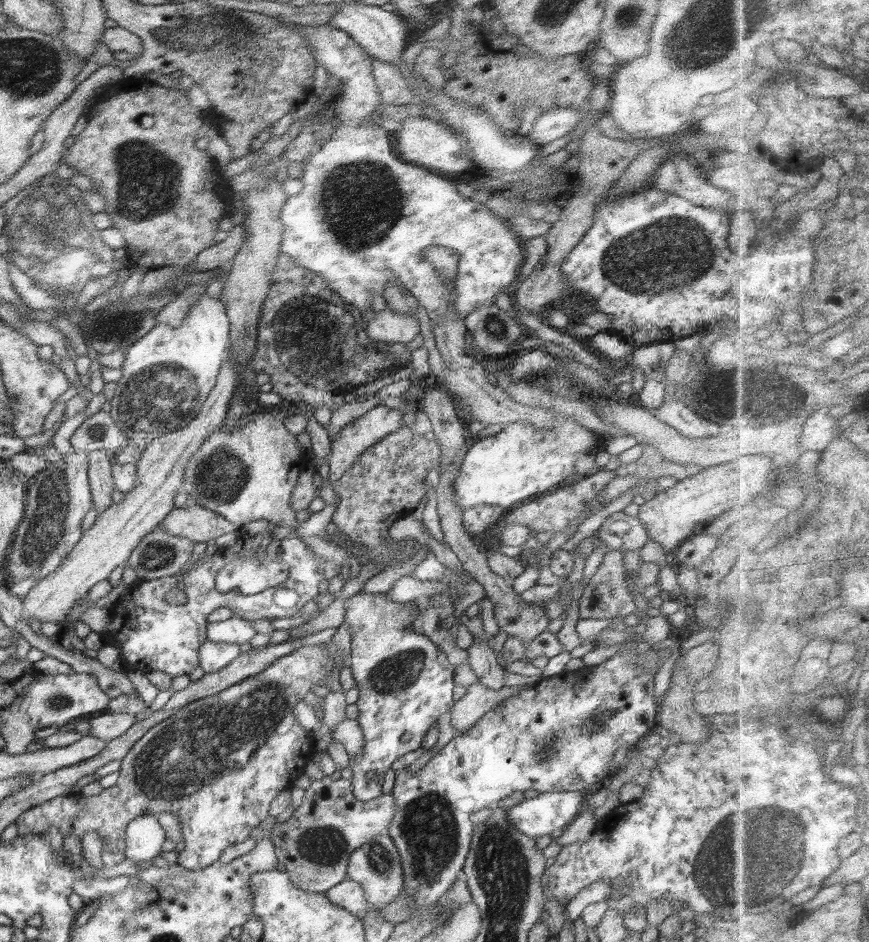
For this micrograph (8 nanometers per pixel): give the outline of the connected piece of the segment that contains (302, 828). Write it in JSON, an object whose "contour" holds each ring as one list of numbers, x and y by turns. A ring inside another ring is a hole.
{"contour":[[325,776,318,780,312,779,299,808,281,824,272,826,268,836,292,884,306,892,325,893,348,879,346,870,349,854,374,836,387,835,394,813,396,800,391,793,382,793,364,802,354,796,351,781,342,778,333,780]]}

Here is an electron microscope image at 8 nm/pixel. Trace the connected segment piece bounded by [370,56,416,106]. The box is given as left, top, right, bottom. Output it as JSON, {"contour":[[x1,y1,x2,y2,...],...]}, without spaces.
{"contour":[[370,56,372,64,372,76,380,89,381,102,398,106,410,104,416,100,412,89,408,89,407,79,400,74,400,70,392,63,379,61]]}

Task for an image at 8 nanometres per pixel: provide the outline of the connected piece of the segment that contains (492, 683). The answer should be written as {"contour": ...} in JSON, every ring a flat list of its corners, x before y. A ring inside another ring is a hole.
{"contour":[[489,637,473,640,469,646,469,666,479,678,482,687,500,690,505,686,506,671,498,662,497,653,488,645]]}

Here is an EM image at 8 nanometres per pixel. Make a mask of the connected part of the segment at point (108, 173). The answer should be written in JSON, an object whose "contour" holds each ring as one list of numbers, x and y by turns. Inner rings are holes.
{"contour":[[162,85,136,86,136,88,122,88,122,90,114,90,112,94,108,94,102,102,95,103,90,107,88,111,87,124,84,130,80,134,75,136,75,141,63,152,62,162,66,162,68,166,74,167,78,174,84,174,93,181,96,186,96,192,100,193,106,199,107,208,105,213,110,216,112,220,113,228,122,233,126,246,124,247,128,252,128,257,132,258,134,264,138,264,141,268,145,266,147,269,159,269,164,266,173,266,185,268,186,265,191,264,192,260,199,255,202,250,213,246,213,239,219,232,219,222,228,215,226,212,226,206,232,202,232,196,230,196,230,190,228,190,228,184,226,184,226,178,220,176,218,169,220,165,211,158,211,155,207,153,205,148,198,146,198,132,200,132,200,126,202,121,207,115,201,111,196,111,192,105,190,105,190,98,187,92,182,92,178,89,164,87]]}

